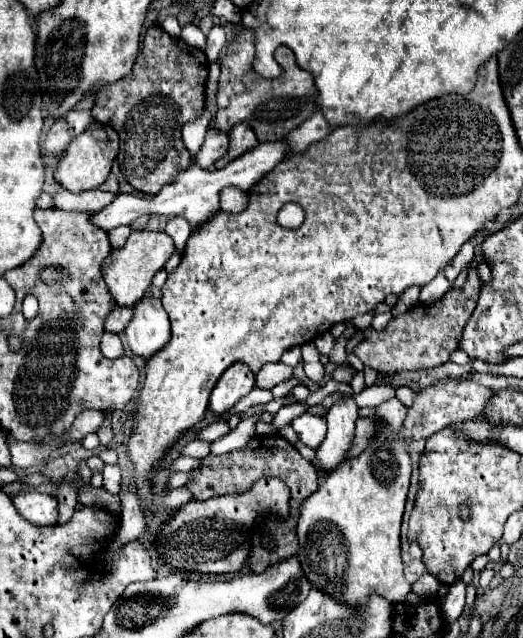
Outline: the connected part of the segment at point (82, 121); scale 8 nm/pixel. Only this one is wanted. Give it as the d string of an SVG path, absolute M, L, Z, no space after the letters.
M71 111L67 117L67 123L69 123L69 131L71 135L81 135L95 119L93 119L93 113L91 111Z

